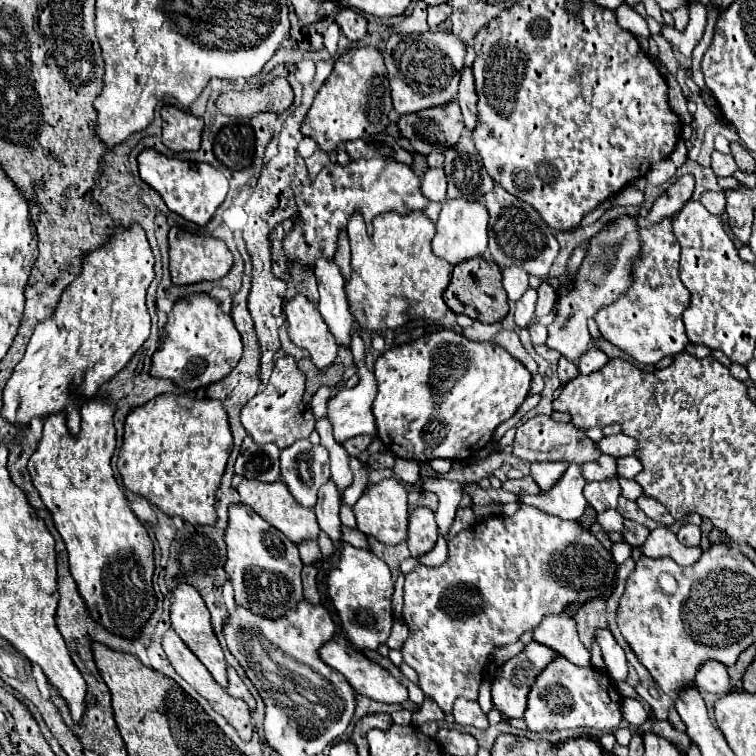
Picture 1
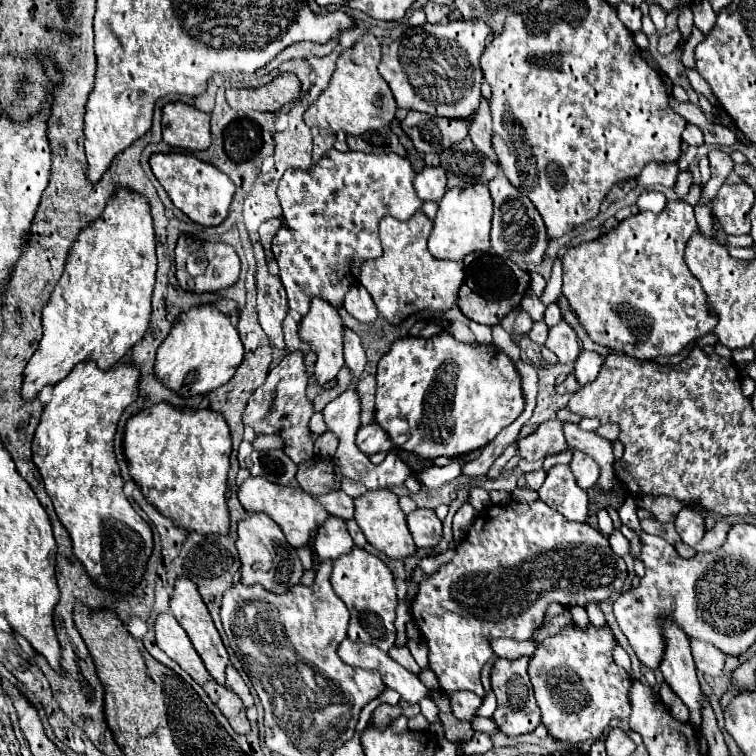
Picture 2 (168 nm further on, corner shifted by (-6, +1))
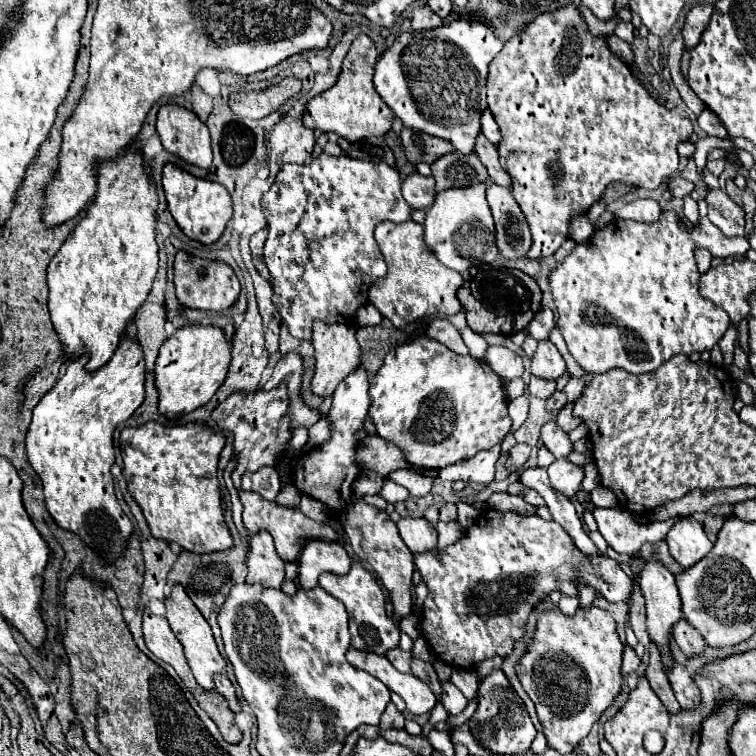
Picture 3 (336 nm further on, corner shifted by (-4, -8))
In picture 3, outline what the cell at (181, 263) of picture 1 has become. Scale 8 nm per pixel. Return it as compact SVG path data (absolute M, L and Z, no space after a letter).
M178 251L176 253L176 261L174 261L174 285L176 285L176 297L178 297L178 301L184 307L192 307L192 309L224 311L240 295L240 281L236 277L234 269L228 263L192 257L186 251Z

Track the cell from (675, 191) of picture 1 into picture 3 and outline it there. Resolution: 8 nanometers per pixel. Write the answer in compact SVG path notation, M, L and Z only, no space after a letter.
M672 177L668 181L668 189L672 193L672 197L686 197L688 193L692 193L694 189L694 183L692 181L686 181L682 177Z

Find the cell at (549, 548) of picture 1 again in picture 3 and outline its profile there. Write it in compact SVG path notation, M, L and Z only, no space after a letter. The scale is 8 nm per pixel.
M484 509L476 523L464 531L464 535L450 545L440 559L432 553L416 555L416 567L428 585L428 597L422 605L422 637L432 647L434 655L446 665L470 669L480 661L496 655L506 657L514 651L514 643L526 635L526 619L532 609L544 601L550 593L550 579L555 580L561 594L579 598L575 581L592 587L606 601L628 601L634 589L634 579L628 577L622 567L608 555L584 555L572 547L570 535L554 521L546 521L538 515L502 513L496 509Z

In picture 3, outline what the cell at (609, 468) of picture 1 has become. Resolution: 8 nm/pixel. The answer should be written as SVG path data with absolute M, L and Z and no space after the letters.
M556 459L548 467L548 475L556 491L564 493L566 497L574 497L582 485L584 467L578 467L576 463L570 463L568 459Z

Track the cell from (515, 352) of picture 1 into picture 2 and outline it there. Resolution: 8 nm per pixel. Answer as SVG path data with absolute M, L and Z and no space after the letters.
M470 322L470 330L474 332L478 344L492 344L492 332L490 332L488 326L484 326L484 324L476 324L476 322Z

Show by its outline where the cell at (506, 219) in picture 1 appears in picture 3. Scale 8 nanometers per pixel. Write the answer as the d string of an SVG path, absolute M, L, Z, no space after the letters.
M490 183L486 189L494 223L496 223L496 245L502 259L524 259L532 247L532 235L528 221L520 213L520 205L512 199L508 187Z

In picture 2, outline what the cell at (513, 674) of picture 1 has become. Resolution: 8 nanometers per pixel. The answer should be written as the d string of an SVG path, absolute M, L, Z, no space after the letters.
M522 656L512 662L510 660L496 660L492 674L490 674L492 692L496 694L496 700L498 700L492 720L498 726L498 730L502 730L510 738L520 736L520 734L530 734L540 724L540 708L534 700L534 690L530 688L530 678L526 672L528 660L530 660L528 656Z

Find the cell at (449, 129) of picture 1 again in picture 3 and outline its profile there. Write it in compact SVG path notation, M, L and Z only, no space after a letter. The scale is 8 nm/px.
M402 129L400 139L404 145L406 157L412 165L418 165L422 161L432 165L436 159L440 159L442 155L454 149L450 143L444 143L442 139L436 139L434 135L424 135L418 131L408 131L408 129Z

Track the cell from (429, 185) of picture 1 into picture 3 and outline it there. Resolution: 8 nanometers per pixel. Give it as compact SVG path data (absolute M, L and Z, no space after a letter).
M412 173L402 183L402 195L412 209L428 209L436 197L436 181L420 173Z

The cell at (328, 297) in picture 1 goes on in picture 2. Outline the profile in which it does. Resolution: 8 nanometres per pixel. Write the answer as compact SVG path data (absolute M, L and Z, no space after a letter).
M346 328L346 338L344 338L344 358L346 358L346 368L352 374L352 382L364 372L366 368L366 354L362 344L358 342L358 336Z

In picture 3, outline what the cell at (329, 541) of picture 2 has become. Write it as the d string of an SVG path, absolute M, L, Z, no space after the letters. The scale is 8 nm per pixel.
M316 539L314 543L306 543L304 551L298 559L298 583L302 589L314 589L318 585L318 577L324 571L332 571L336 575L344 575L350 571L350 557L340 543L328 543Z

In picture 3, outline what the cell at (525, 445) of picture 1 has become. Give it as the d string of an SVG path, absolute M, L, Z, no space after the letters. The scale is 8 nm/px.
M518 443L516 447L510 449L510 457L508 457L508 461L506 461L506 467L508 467L510 471L520 471L528 459L530 459L530 445Z

